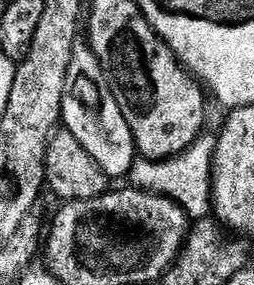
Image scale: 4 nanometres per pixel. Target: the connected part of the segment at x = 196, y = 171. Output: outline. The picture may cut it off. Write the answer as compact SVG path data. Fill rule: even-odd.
M204 135L194 141L185 151L168 161L149 161L136 159L129 174L129 181L134 188L144 189L147 193L156 193L173 199L188 215L192 222L210 218L213 213L211 203L211 164L215 158L216 138Z

